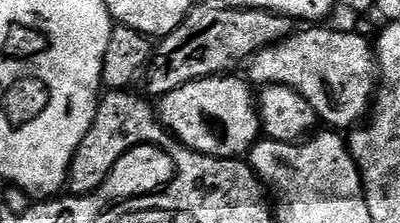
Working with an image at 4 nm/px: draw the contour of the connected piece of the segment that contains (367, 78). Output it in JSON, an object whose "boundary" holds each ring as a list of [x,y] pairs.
{"boundary":[[[306,29],[310,30],[291,33],[283,42],[272,44],[255,54],[248,63],[249,81],[258,88],[292,88],[304,96],[308,104],[312,104],[319,119],[330,125],[327,127],[338,132],[349,131],[357,127],[372,110],[376,79],[379,77],[375,47],[371,39],[369,42],[362,34],[349,34],[346,30]]]}

